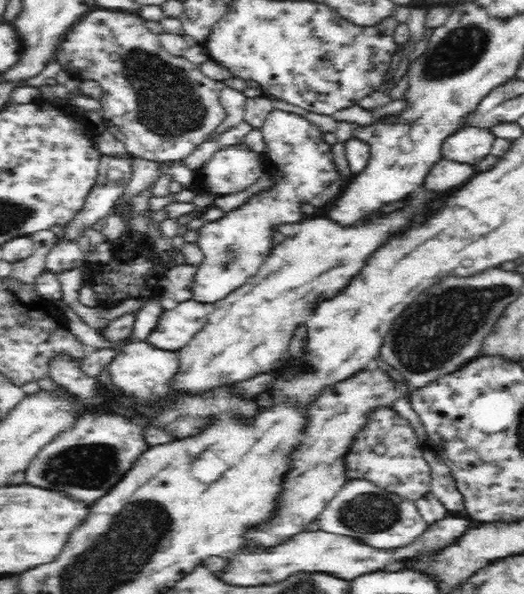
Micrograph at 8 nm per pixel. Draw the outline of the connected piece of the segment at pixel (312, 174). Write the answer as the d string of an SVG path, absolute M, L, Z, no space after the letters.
M273 111L265 118L261 126L265 142L264 151L261 153L264 159L264 171L268 171L273 179L273 187L266 191L259 191L246 203L232 211L225 212L223 217L210 221L203 227L197 229L196 243L204 253L204 259L196 266L197 271L193 273L193 279L189 283L189 292L193 300L199 303L215 303L223 297L227 297L231 291L241 287L247 279L253 277L261 265L268 259L273 249L273 233L277 233L279 225L291 225L303 221L301 207L307 203L311 207L325 207L329 201L339 197L343 193L343 185L350 177L342 175L333 159L331 145L323 140L323 131L310 123L301 115L287 113L287 111Z

